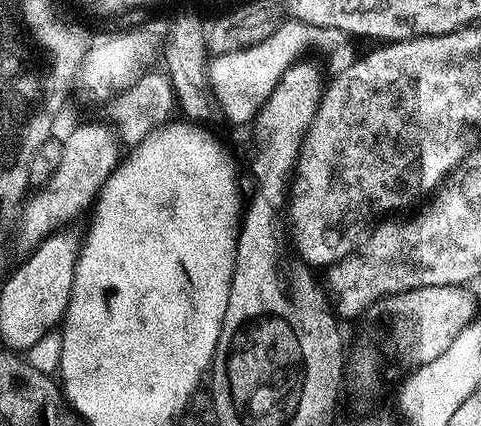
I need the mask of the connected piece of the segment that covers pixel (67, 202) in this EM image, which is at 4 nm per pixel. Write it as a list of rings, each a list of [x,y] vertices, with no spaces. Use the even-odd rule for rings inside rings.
[[[82,124],[63,139],[63,162],[46,186],[37,191],[35,197],[31,197],[23,209],[24,228],[26,224],[27,230],[35,239],[45,239],[65,227],[66,222],[76,217],[86,205],[91,205],[101,193],[101,188],[118,166],[122,156],[119,137],[115,129],[111,125],[108,126]]]

